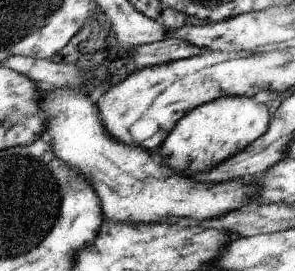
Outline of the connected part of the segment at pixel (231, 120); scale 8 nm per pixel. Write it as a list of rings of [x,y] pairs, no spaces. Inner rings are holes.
[[[220,96],[216,100],[206,102],[204,105],[196,106],[196,109],[190,110],[176,122],[175,129],[168,134],[167,139],[158,147],[156,154],[162,160],[164,166],[168,166],[170,170],[174,170],[178,175],[185,177],[198,174],[198,172],[208,172],[212,166],[216,166],[218,162],[242,152],[246,146],[252,145],[256,138],[263,136],[268,126],[268,112],[262,104],[258,104],[260,97],[248,96]]]

